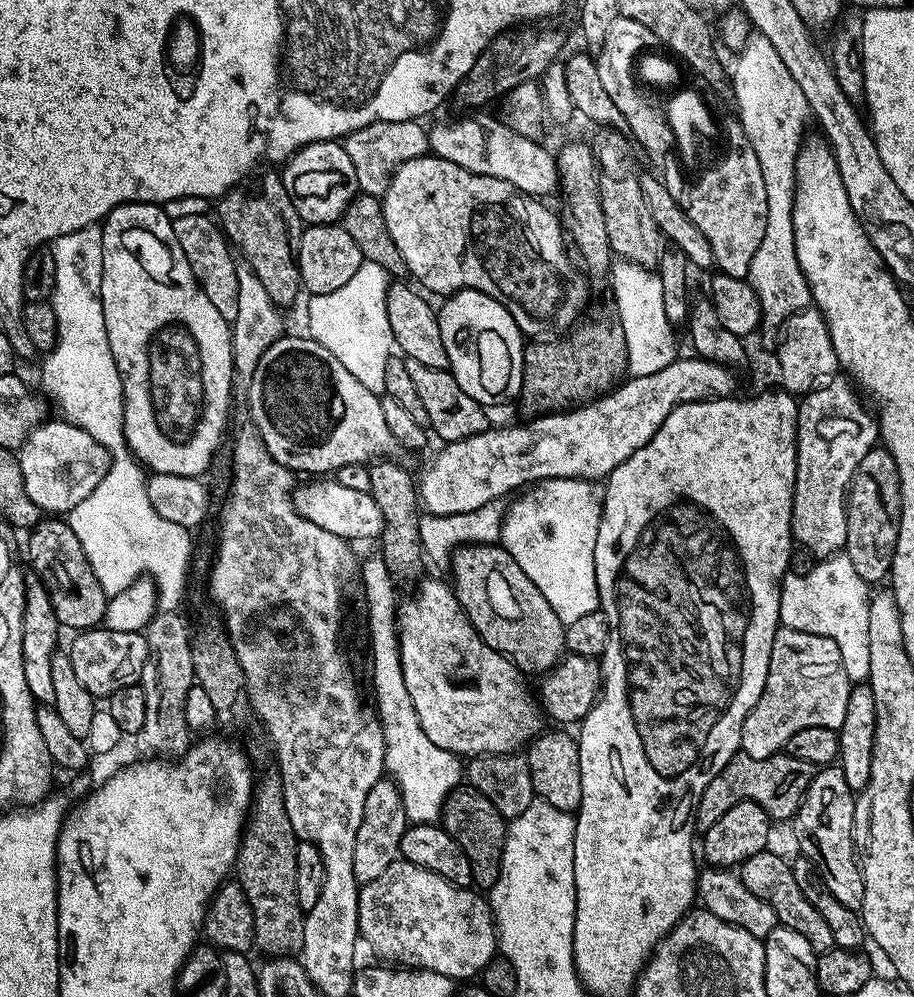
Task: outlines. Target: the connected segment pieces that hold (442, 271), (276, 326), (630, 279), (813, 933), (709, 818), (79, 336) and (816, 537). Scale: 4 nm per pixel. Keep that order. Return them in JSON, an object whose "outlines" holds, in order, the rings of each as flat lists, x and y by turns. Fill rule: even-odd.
{"outlines":[[[429,154,406,162,399,170,392,173,390,186,385,190,382,197,382,211,386,222,386,230,390,234,390,238,394,238,394,246,398,250,398,254,404,259,407,275,409,277,412,275,417,280,415,283,421,289,429,288,430,291,437,292,440,298,447,298,454,292,461,292,463,288,478,290,482,294,494,298,502,306,506,306,510,318,514,318,514,322,519,326,525,337,555,338,569,331,581,319,582,313,580,311,583,310,584,303,588,300,587,282,589,283,589,281,570,255,561,217,557,213,555,216,544,203,543,199,528,196,525,192,519,192,513,184,502,178,490,178,482,174,474,174,470,170,462,170,462,166,454,166,454,162,446,162,441,156]],[[243,262,237,263,238,274,238,314,232,321,232,370,234,373,234,396,237,401,244,402,248,398,250,378,254,378,254,370,258,366,258,358,266,354,266,350,285,335,284,320,280,317,281,309,266,294,254,270]],[[617,259,610,269,612,276,612,296,616,299,616,312,622,330,626,334,626,350,628,351,629,377,641,376,642,374,654,374,662,370,662,366,670,366,672,360,677,359,676,336,674,326,666,318,665,307,663,306,662,282,657,273,651,268,642,265,632,264,625,259]],[[765,850,754,854,754,858,746,858,738,868,740,881,744,883,746,890,750,890,750,894,758,894,758,898,762,898,762,902,774,906,777,921,783,927,802,934,802,938,806,938,806,942,810,942,813,952,817,954,828,952,834,946,830,926,826,926,822,914,818,914,818,910,814,910,814,906,810,906,810,902,806,899,806,894,802,894,798,882,794,882,791,863,787,859,784,861,778,853,772,851]],[[743,750,736,753,726,762,726,766,702,790,700,801,696,804,694,824,697,829,703,830,714,826,730,806,734,806,743,800,754,802,766,810,766,814,776,822,791,821,800,809,802,798,810,786,810,782,816,777,817,765,810,762,802,762,802,758,794,758,787,754,777,754,762,758,750,758]],[[99,223,87,224,85,228,74,230,70,234,62,234,51,241,50,251,54,254,54,290,50,301,54,314,58,318,58,334,56,345,43,357,44,369,40,376,44,381,45,393,52,388,80,388,82,394,96,394,100,388,124,388,118,366,114,362,114,354,110,350,110,342,106,334,106,322,102,314,102,234,103,227]],[[833,378,827,384,821,386,821,388,815,388,812,392,807,393,799,401,800,413,796,419,796,477,794,478,794,490,792,491,792,538,797,545,807,548,809,552,812,552,818,558,834,556,845,551,844,543,846,542,846,530,848,529,848,483,854,478,854,470,858,470,858,462,862,462,862,458,866,458,866,454,870,449,877,447,880,435,880,425,877,417,870,411,867,403,864,405,860,401,862,396,855,383,848,378,840,379]]]}

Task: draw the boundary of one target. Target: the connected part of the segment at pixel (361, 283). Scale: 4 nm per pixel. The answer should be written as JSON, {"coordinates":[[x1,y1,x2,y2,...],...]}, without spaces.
{"coordinates":[[365,258,358,266,354,278,350,278,350,282,346,282,346,286,342,286,330,294,312,296,308,304,307,335,311,336,313,340,317,340,322,346,326,346,326,350,330,350,330,354,334,354,334,358,338,358,338,362,342,362,342,366,346,366,346,370,350,370,350,374,354,374,354,378,358,378,358,382,362,382,362,386,366,386,366,390,377,394,384,392,386,362,394,354,394,341,388,317,389,283,388,269,383,268,379,260]]}

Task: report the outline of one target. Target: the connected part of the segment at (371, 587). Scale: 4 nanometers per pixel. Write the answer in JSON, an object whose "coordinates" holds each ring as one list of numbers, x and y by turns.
{"coordinates":[[375,551,372,552,365,554,361,564,359,561,358,572,360,568,360,576,364,579,364,600,368,603,368,640,372,643,372,692,376,695,375,711,380,717,380,724,384,727,384,766,387,775,396,781,402,794,402,802,406,806,409,821,412,824,434,824,441,819,444,799,461,783,462,760,455,752,447,752,442,746,434,746,434,742,426,738,426,730,422,730,418,714,414,714,414,702,410,702,410,693,406,691,406,678,402,678,400,634,396,631,397,585,392,575,388,573,384,557]]}

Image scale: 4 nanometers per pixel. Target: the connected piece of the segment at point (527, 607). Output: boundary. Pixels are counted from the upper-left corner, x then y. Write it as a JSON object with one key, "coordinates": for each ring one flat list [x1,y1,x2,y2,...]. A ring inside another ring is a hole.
{"coordinates":[[492,543,457,548,451,557,451,572,458,602,486,646,501,652,524,674,543,674,560,663,566,652,565,624,504,547]]}

